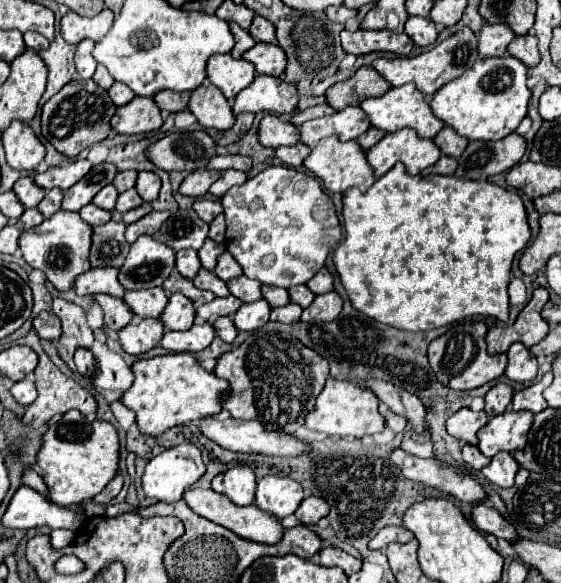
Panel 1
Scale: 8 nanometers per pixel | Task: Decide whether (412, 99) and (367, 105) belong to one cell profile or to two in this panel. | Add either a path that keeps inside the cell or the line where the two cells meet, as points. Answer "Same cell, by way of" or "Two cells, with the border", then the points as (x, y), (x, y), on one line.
Same cell, by way of (412, 101)

